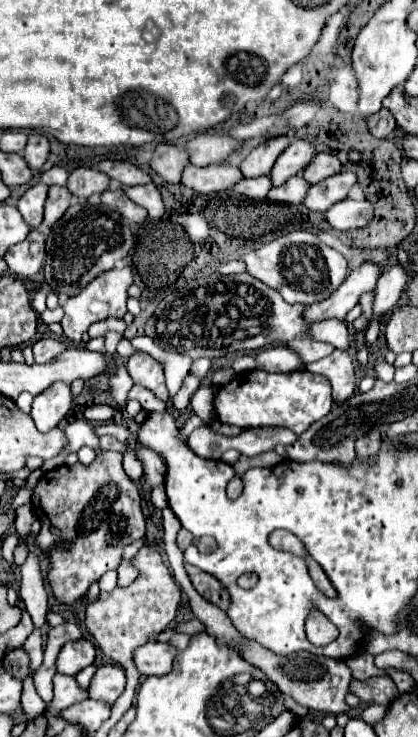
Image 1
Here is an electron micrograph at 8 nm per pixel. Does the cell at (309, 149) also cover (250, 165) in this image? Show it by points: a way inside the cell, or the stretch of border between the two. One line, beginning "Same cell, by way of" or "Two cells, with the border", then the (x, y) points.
Two cells, with the border (269, 175), (271, 168), (275, 165), (276, 159), (283, 153), (283, 150), (287, 149), (287, 146), (289, 146), (291, 140)

